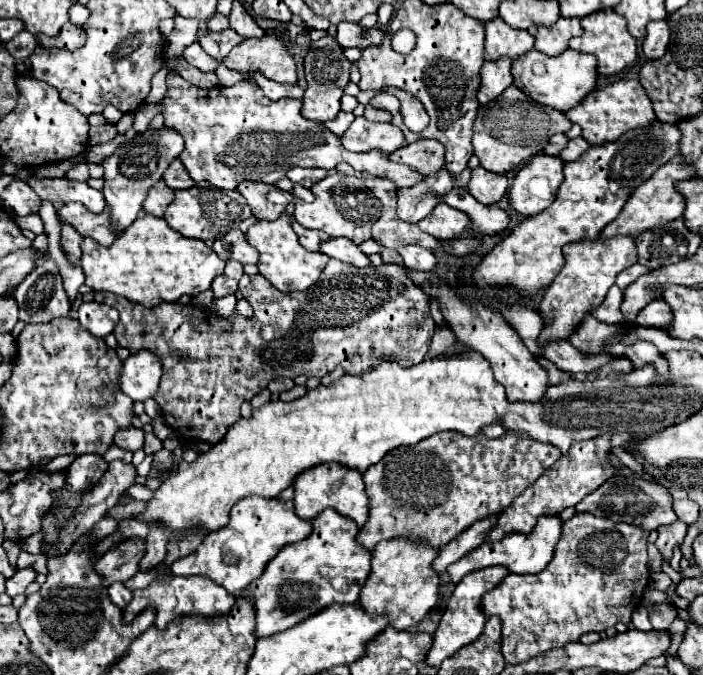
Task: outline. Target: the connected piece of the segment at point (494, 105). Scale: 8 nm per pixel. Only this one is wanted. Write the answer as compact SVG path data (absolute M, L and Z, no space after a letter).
M513 84L499 98L487 102L485 106L479 106L473 124L475 156L479 158L485 170L491 170L495 174L505 174L515 168L521 168L533 156L543 154L543 148L547 146L549 138L557 132L567 132L569 128L571 122L563 112L533 102Z

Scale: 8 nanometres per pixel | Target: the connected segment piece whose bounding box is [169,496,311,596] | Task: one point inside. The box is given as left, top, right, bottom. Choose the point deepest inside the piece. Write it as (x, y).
(233, 556)

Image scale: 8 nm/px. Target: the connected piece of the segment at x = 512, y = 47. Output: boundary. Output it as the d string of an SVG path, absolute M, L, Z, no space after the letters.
M501 18L485 22L485 60L497 60L501 56L517 58L533 48L535 38L527 30L507 26Z

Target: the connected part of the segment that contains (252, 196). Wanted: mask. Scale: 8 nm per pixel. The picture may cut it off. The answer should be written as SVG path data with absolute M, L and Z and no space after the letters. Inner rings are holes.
M241 182L237 190L245 196L253 216L257 216L259 220L277 220L285 206L293 200L291 192L263 182Z

